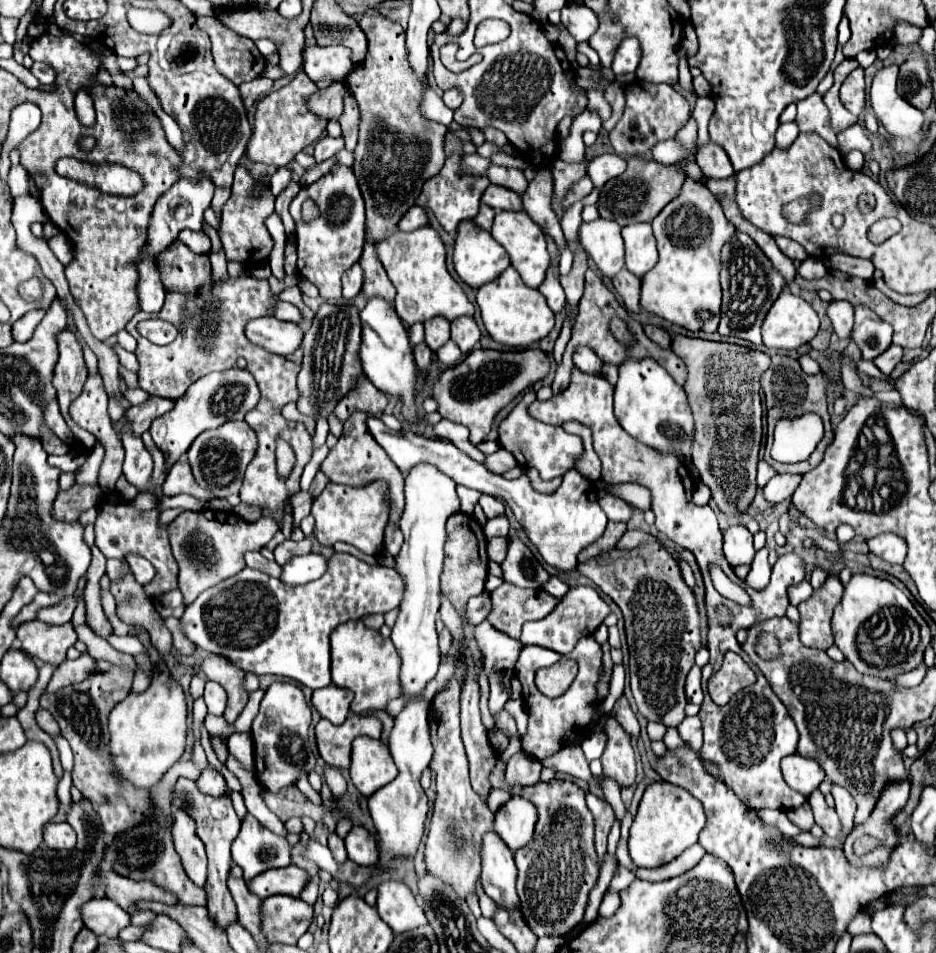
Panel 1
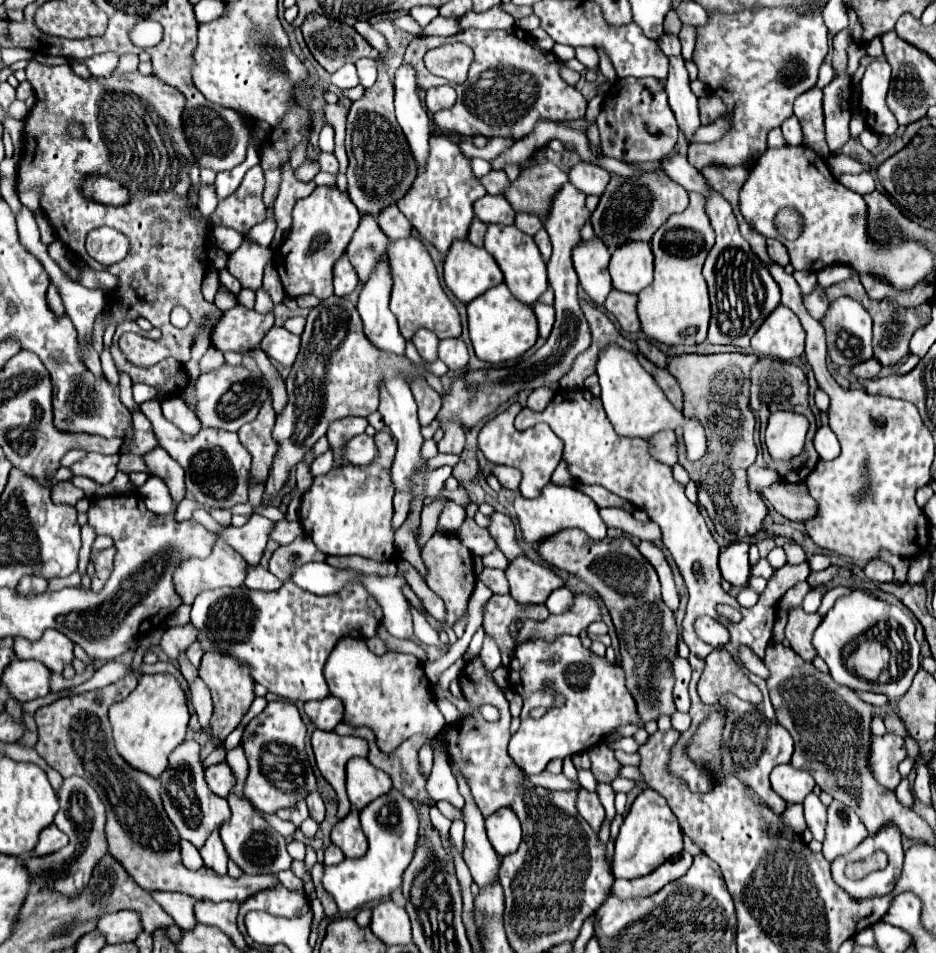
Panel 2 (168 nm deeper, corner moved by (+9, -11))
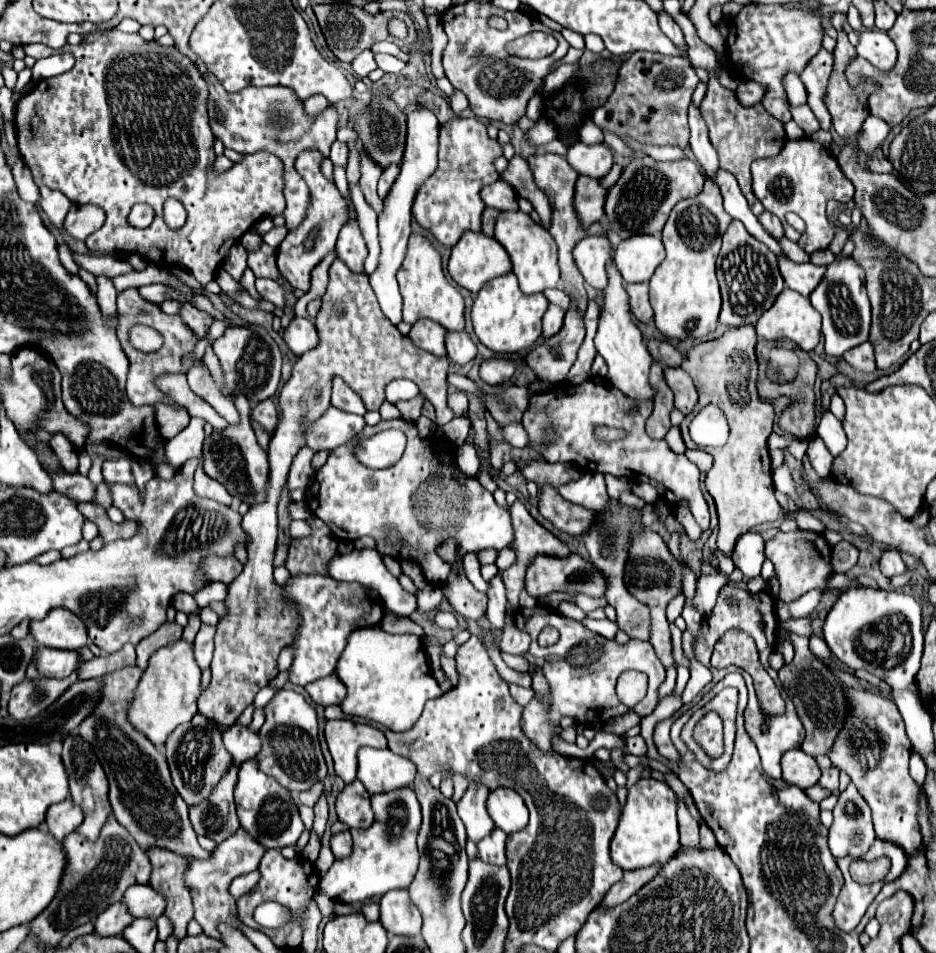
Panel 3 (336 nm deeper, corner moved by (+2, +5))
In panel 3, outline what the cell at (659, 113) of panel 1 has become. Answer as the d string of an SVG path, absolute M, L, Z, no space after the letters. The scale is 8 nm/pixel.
M635 52L623 60L613 94L593 114L599 128L617 136L631 136L641 144L675 144L687 148L689 126L687 108L699 78L687 58L663 56L655 52Z

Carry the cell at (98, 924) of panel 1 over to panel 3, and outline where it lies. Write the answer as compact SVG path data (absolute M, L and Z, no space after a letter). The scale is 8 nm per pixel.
M135 884L125 892L123 904L127 906L133 918L157 920L165 910L163 896L157 894L151 886L141 886L141 884Z

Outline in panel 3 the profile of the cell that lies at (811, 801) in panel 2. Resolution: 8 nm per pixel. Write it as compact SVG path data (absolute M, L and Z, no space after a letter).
M835 766L831 770L825 770L817 784L821 788L827 788L831 794L839 794L839 770Z

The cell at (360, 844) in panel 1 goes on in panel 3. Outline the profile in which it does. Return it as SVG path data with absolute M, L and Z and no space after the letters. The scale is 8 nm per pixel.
M355 780L353 784L345 786L345 790L337 798L337 816L343 824L351 830L365 830L373 824L373 810L369 804L369 792L365 786Z

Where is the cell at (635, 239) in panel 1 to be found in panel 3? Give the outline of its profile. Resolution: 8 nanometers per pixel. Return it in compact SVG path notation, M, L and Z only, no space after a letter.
M635 234L621 240L613 254L615 266L625 282L649 282L663 258L663 242L653 234Z

